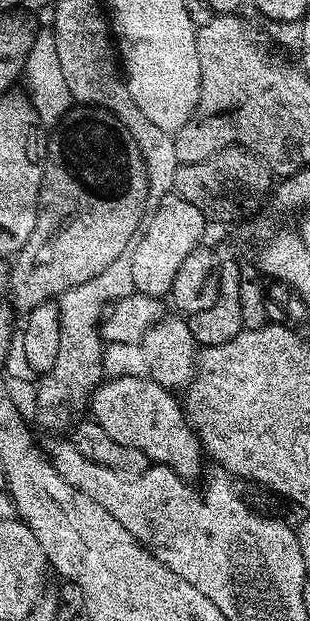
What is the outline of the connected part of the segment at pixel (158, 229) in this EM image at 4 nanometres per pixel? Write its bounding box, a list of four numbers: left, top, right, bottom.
[131,197,207,297]

